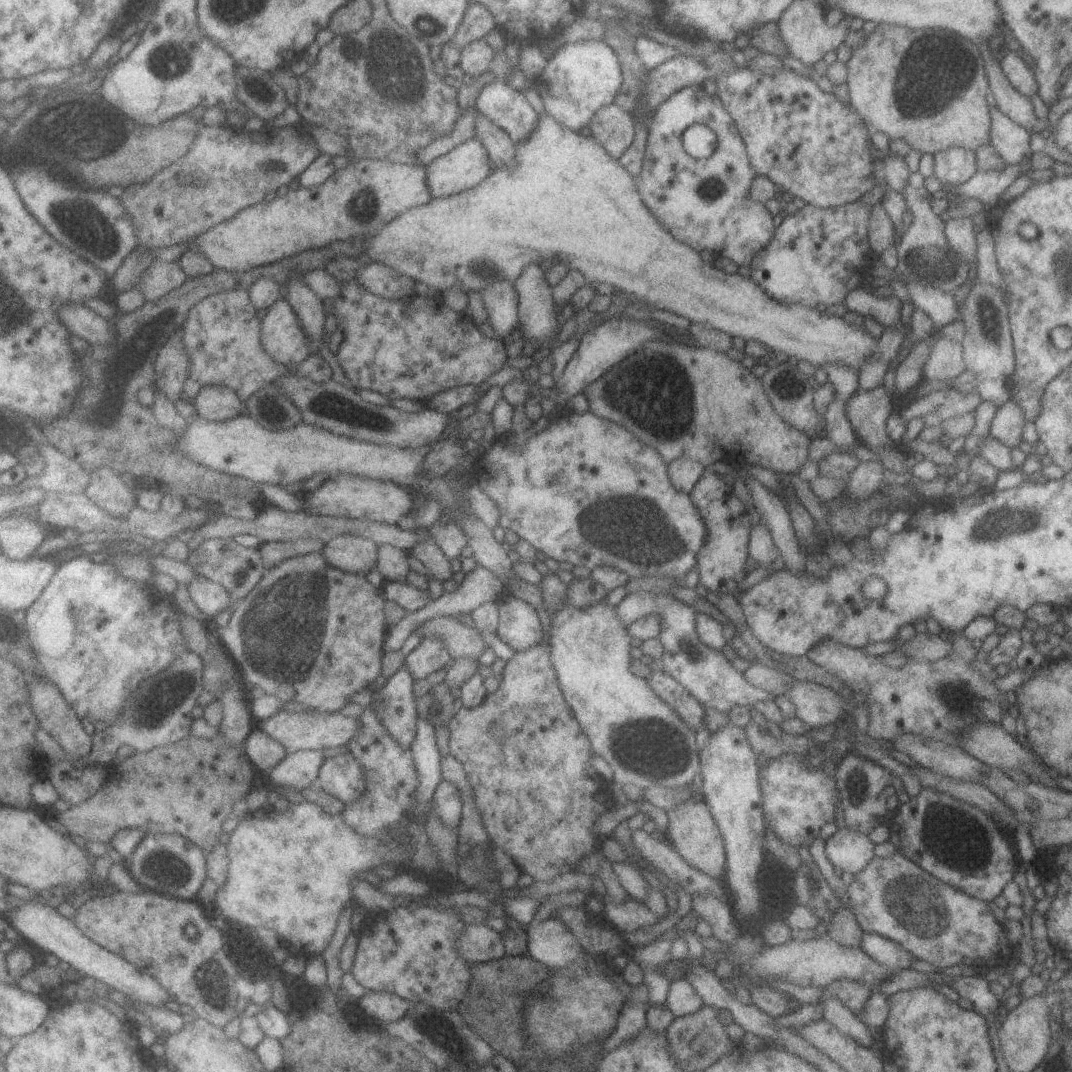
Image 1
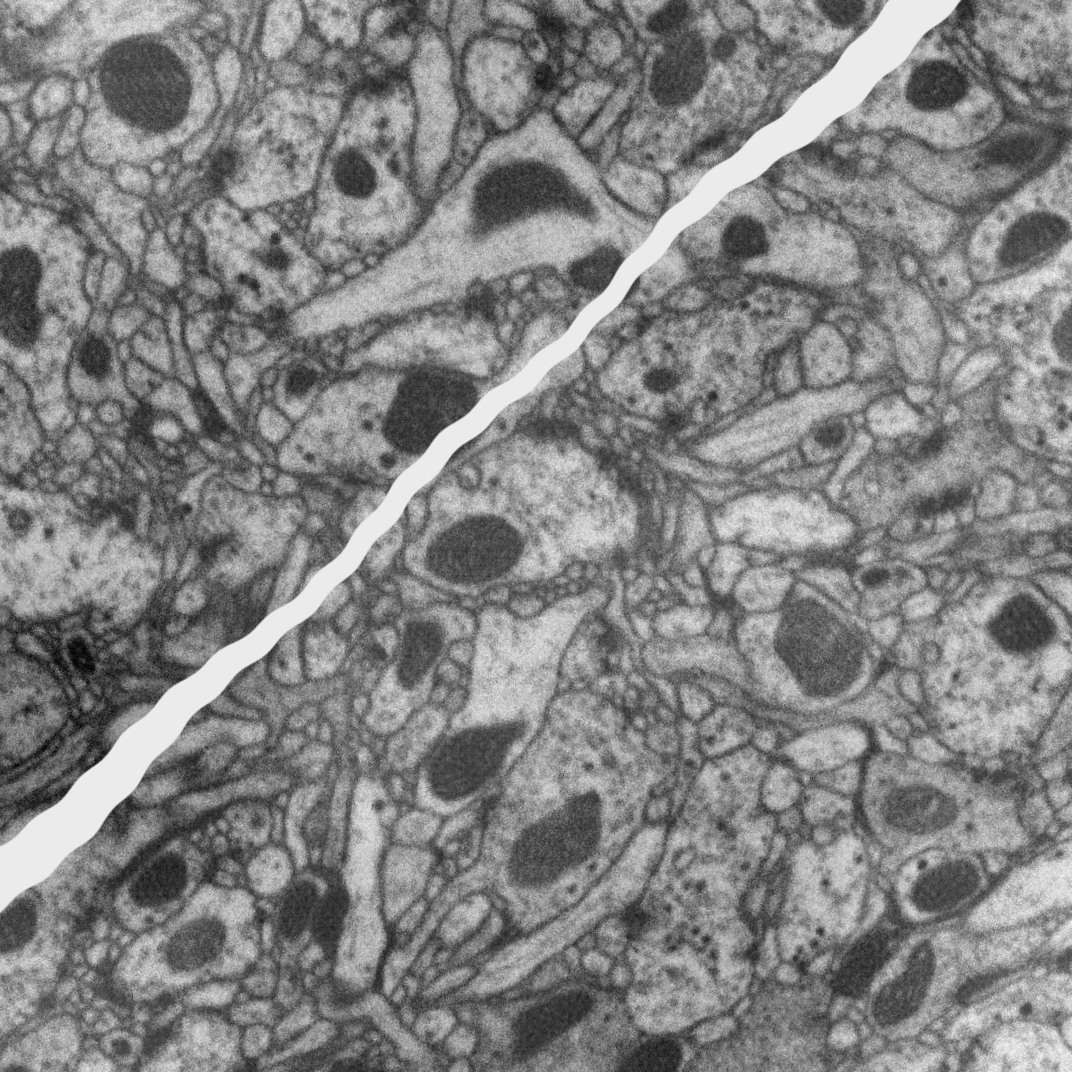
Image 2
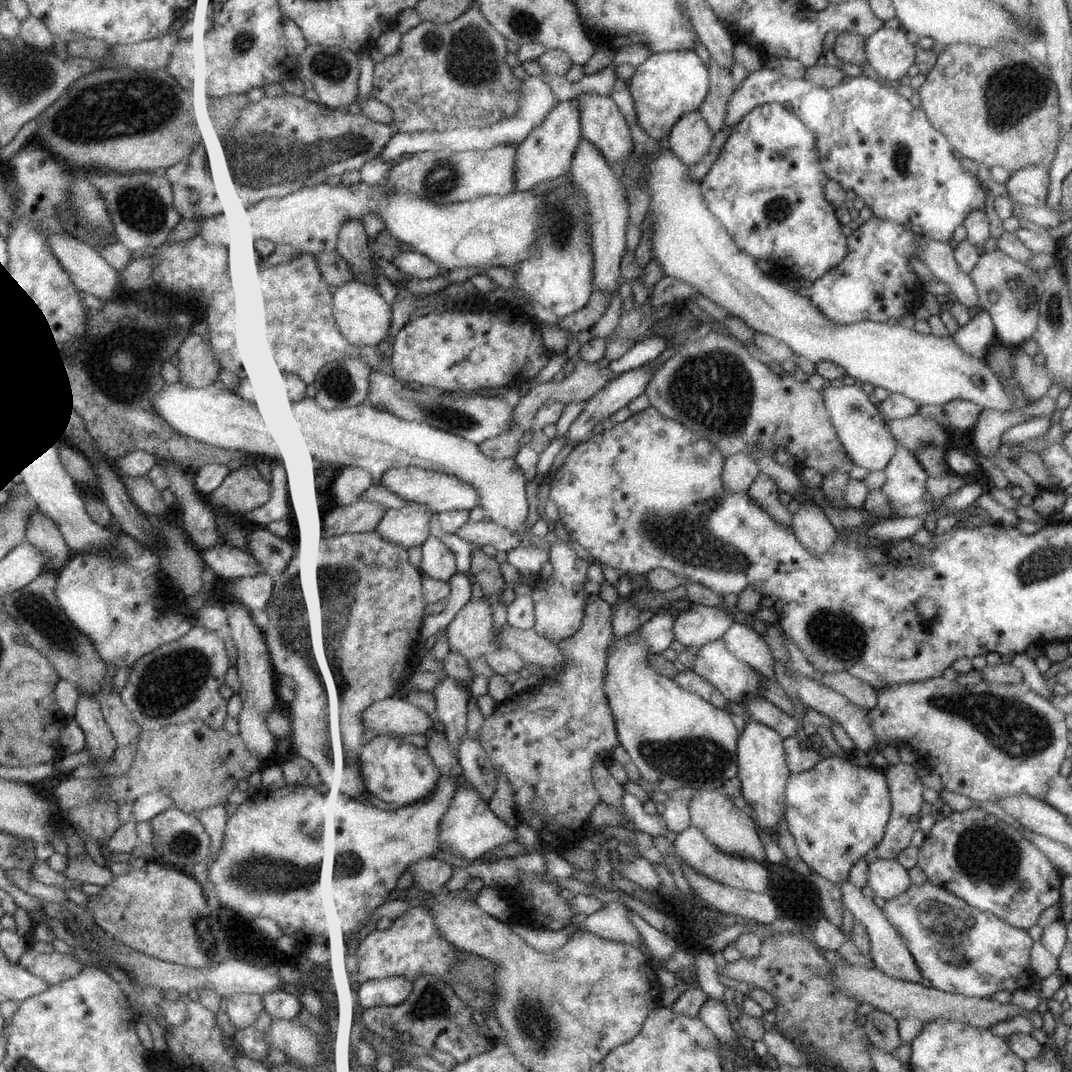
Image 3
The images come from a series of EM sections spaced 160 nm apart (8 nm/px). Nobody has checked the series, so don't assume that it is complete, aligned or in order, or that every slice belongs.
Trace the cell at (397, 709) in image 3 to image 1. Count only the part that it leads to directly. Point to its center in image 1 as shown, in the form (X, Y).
(297, 731)

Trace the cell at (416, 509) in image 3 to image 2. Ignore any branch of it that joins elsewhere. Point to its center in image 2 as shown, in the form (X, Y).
(760, 588)

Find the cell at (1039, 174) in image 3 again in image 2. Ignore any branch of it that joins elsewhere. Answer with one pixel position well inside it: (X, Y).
(137, 180)

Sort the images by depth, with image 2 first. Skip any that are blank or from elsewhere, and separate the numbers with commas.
2, 1, 3

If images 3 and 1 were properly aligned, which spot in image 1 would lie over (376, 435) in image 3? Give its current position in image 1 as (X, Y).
(319, 450)

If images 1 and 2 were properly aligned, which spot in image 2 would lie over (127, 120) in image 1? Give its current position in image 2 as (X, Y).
(981, 146)

